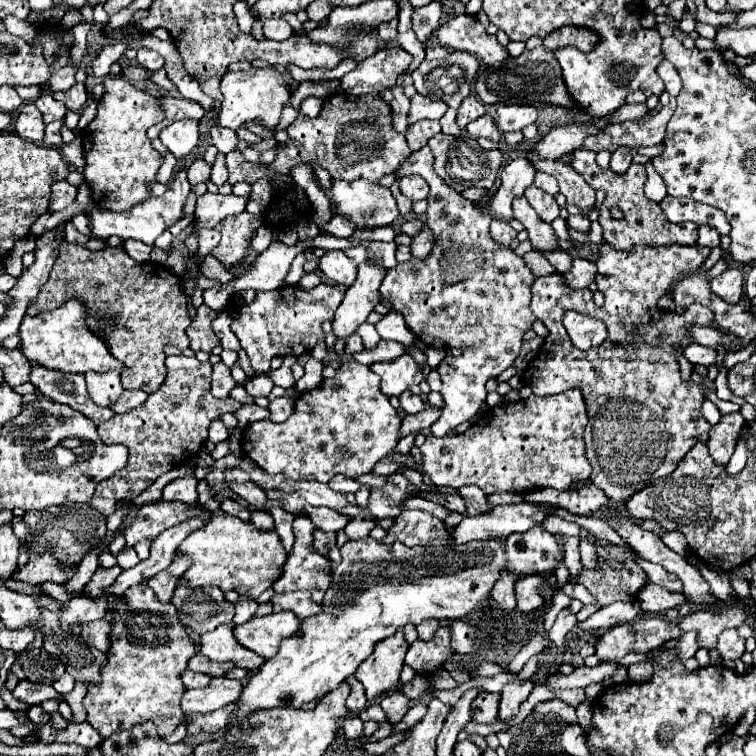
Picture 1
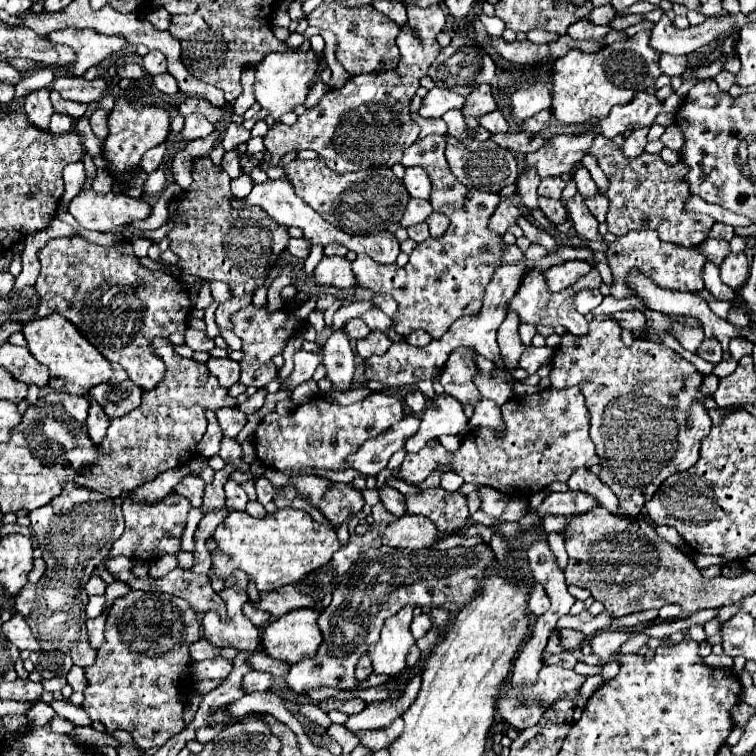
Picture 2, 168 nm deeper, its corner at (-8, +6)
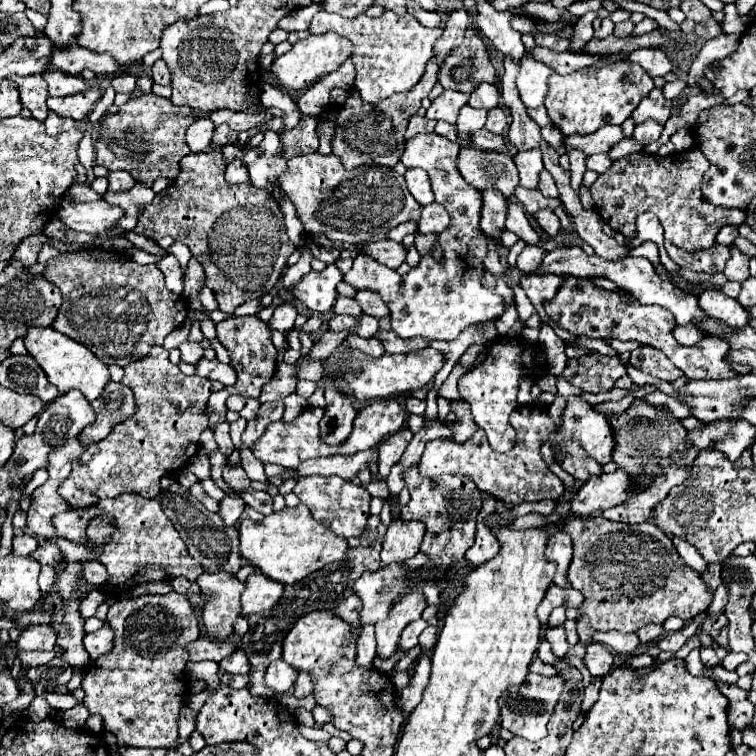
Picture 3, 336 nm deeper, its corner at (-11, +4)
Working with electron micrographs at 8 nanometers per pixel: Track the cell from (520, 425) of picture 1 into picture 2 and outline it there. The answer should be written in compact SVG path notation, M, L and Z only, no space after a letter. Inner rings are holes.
M576 386L562 390L546 388L532 396L514 396L504 404L502 412L506 424L506 434L502 438L494 438L486 428L476 428L460 440L456 452L448 452L440 442L432 440L420 452L410 454L408 462L420 462L420 466L424 462L426 476L420 480L426 480L432 474L432 468L440 472L454 470L466 482L486 484L514 498L540 492L552 482L566 482L572 470L598 464L594 442L588 434L590 412Z

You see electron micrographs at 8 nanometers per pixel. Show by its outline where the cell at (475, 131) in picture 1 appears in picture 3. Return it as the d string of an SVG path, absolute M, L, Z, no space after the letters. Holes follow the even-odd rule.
M495 108L495 110L489 112L485 128L487 128L489 132L493 132L493 134L503 134L505 124L507 124L507 116L505 116L505 112L503 112L501 108Z

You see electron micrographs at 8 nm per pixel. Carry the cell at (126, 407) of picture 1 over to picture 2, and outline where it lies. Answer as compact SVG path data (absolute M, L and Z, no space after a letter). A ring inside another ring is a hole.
M124 380L122 384L98 384L90 390L90 396L104 408L108 418L122 418L140 404L142 388Z

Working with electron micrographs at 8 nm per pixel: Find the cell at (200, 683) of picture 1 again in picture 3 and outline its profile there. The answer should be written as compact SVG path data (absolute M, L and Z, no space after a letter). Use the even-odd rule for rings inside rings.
M237 648L231 656L227 656L219 662L219 668L227 674L247 674L249 672L249 662L247 662L247 656L243 654L243 650Z

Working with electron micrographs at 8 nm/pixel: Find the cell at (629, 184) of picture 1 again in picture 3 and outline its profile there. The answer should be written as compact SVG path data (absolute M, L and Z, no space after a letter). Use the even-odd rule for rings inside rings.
M697 146L695 150L675 152L665 158L657 154L635 152L615 160L607 172L599 174L599 178L591 186L591 196L603 222L607 222L615 232L621 232L625 238L635 236L637 216L649 210L659 218L667 242L673 242L687 252L695 252L713 246L721 226L739 226L745 222L743 210L719 208L703 198L699 184L705 170L707 158L701 150L697 150Z

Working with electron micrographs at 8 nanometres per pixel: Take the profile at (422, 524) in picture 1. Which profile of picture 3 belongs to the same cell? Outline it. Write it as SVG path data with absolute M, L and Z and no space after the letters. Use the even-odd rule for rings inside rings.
M401 518L393 520L383 538L381 566L413 558L421 548L423 534L425 534L425 526L419 520L411 520L411 522Z

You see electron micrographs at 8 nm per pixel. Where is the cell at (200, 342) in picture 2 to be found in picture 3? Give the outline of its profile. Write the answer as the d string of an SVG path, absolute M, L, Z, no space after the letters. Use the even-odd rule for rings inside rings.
M185 342L179 346L183 362L199 362L203 358L203 348L199 342Z

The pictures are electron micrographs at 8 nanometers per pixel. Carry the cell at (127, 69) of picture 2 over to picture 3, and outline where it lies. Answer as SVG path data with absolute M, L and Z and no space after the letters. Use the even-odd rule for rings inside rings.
M117 74L115 78L113 78L113 88L115 88L115 92L125 92L125 94L131 94L133 90L135 90L135 82L137 82L137 78L135 76L131 76L131 74Z

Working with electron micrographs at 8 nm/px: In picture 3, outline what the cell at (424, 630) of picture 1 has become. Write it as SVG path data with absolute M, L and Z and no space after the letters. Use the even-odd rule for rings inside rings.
M415 620L415 622L411 622L411 624L403 630L403 634L401 634L399 648L401 648L401 650L409 650L409 648L417 646L417 644L419 644L419 634L423 632L423 628L427 628L427 622L425 622L425 620Z

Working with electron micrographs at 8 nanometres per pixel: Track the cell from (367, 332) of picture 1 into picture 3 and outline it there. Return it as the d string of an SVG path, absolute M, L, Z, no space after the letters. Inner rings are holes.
M359 290L355 300L359 302L363 314L369 314L373 318L385 318L389 314L385 302L379 298L379 294L371 292L371 290Z

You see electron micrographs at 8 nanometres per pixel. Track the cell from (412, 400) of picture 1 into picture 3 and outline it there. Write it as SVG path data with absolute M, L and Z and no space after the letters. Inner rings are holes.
M409 396L409 398L405 400L405 408L407 408L407 412L411 412L411 414L423 416L423 412L425 412L425 400L419 400L419 398L415 398L415 396Z

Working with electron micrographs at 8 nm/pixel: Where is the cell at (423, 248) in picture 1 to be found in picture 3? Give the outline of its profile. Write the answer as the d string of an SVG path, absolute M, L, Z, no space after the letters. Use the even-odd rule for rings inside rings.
M437 202L423 206L419 218L419 232L421 234L441 234L449 226L449 214Z

